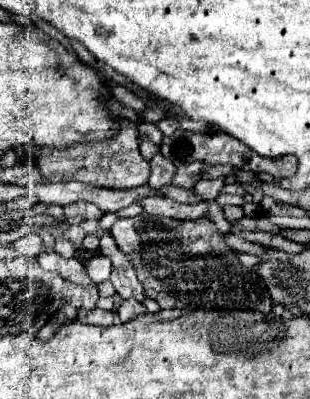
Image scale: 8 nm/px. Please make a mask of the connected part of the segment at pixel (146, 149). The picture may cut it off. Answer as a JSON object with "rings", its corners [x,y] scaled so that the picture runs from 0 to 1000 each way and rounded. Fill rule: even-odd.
{"rings":[[[461,346],[448,356],[448,371],[461,396],[474,404],[481,404],[503,383],[516,381],[516,368],[471,346]]]}

